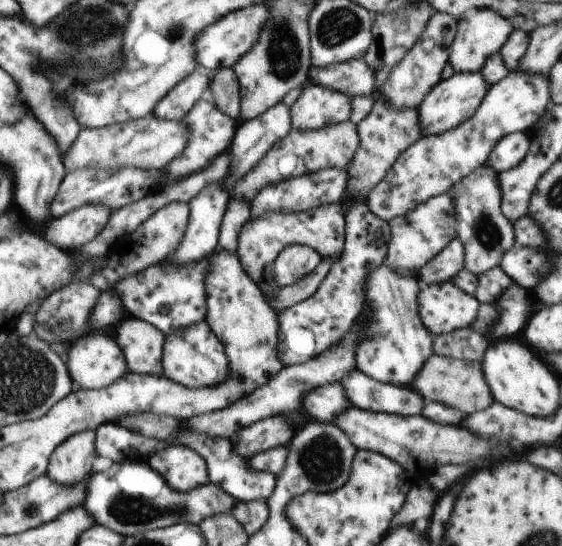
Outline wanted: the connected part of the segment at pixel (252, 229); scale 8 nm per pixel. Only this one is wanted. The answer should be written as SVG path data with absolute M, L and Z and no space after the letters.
M332 203L313 207L301 213L265 213L257 219L249 218L239 233L239 243L237 243L236 254L242 268L262 293L275 295L280 287L275 283L273 265L275 258L285 247L303 244L318 251L323 258L331 259L333 263L339 261L346 240L345 212L340 203Z

